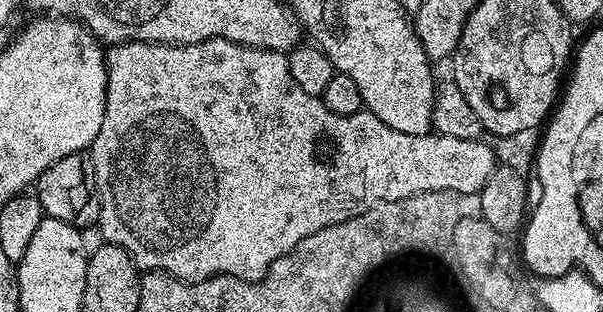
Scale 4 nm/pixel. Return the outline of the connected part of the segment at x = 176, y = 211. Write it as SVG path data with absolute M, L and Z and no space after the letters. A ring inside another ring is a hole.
M209 38L203 42L196 44L188 44L187 46L163 46L161 42L120 42L111 45L105 51L106 56L106 111L104 112L104 124L100 124L100 132L96 132L96 140L88 148L88 157L92 168L94 169L94 179L98 185L98 195L100 196L100 216L97 225L102 226L102 234L107 243L112 246L124 248L130 254L130 259L134 261L135 266L142 272L165 272L178 278L181 282L205 282L211 276L227 274L230 278L239 278L245 282L259 282L268 271L270 265L276 259L283 258L285 254L290 253L296 248L296 244L300 244L302 238L312 236L316 232L320 232L324 228L328 228L337 222L347 222L348 219L354 218L357 214L363 214L368 209L368 204L377 204L379 202L395 202L401 198L411 198L413 194L427 194L428 192L436 192L437 190L447 190L448 192L456 192L457 194L473 194L477 195L481 191L482 186L488 180L488 176L492 176L492 172L496 168L494 162L494 150L488 143L482 142L478 138L457 138L456 136L444 136L437 132L428 134L409 134L408 132L396 132L396 128L388 128L388 124L384 124L384 120L380 120L375 114L371 114L369 110L363 108L357 114L333 114L326 105L323 104L321 97L316 94L309 94L300 88L300 84L296 84L296 80L292 80L292 72L290 71L289 57L281 50L257 50L251 46L241 46L238 42L229 42L223 38Z

